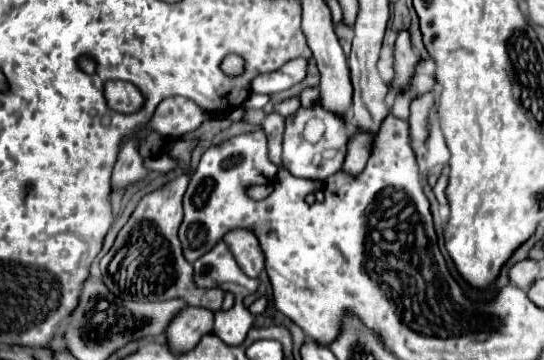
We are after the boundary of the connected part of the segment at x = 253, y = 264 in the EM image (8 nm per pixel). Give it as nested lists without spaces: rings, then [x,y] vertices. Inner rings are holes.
[[[235,228],[233,232],[227,232],[223,240],[229,244],[241,270],[249,278],[257,278],[259,272],[265,268],[265,256],[263,256],[257,236],[247,228]]]

